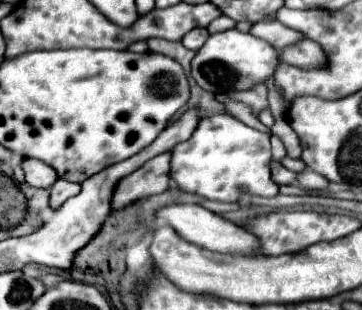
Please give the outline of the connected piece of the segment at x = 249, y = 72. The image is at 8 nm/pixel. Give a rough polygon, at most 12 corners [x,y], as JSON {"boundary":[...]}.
{"boundary":[[252,33],[210,35],[192,59],[206,91],[266,83],[280,51]]}

